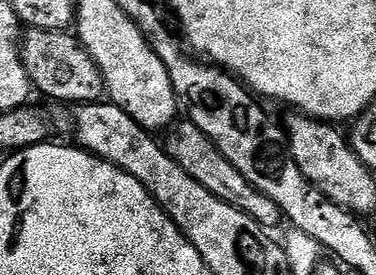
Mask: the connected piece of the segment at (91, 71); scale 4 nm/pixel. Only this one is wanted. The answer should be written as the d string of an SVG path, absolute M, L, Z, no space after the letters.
M28 28L21 36L21 60L30 84L57 103L84 105L98 102L105 95L105 82L95 61L76 34L68 30Z

